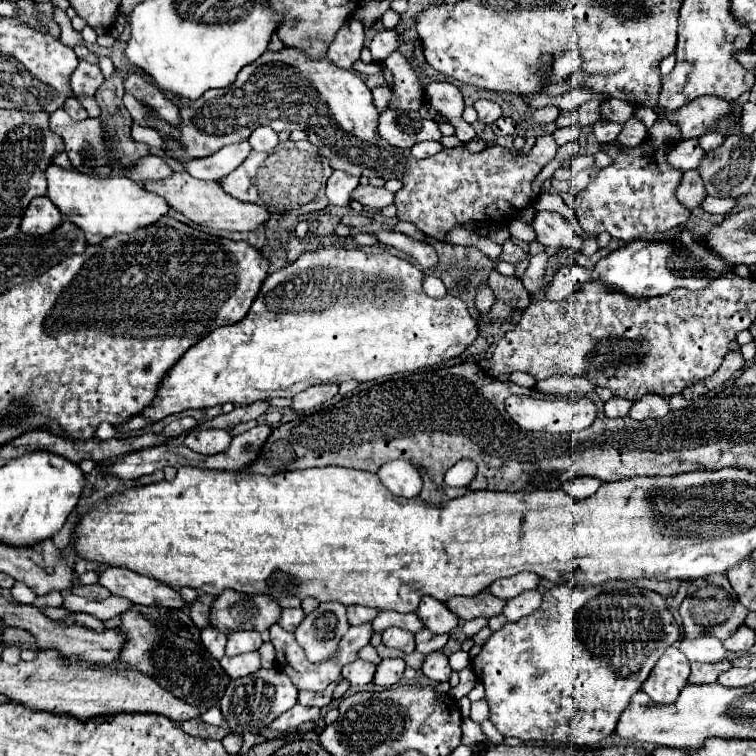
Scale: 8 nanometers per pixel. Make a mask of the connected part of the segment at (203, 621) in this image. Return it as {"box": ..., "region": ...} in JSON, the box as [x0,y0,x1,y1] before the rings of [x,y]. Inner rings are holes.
{"box":[189,595,213,629],"region":[[[201,595],[201,597],[197,597],[197,601],[189,609],[189,615],[191,615],[193,623],[197,627],[201,627],[201,629],[209,627],[209,609],[211,609],[211,603],[213,603],[211,595]]]}

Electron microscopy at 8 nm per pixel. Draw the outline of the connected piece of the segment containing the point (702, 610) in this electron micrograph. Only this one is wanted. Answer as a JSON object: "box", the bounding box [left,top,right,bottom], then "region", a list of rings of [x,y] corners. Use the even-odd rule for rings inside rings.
{"box":[679,575,749,641],"region":[[[725,575],[691,581],[691,589],[679,607],[679,615],[683,621],[683,639],[713,635],[713,637],[723,641],[735,633],[735,629],[745,621],[747,613],[749,611],[737,601],[735,593],[731,591]]]}

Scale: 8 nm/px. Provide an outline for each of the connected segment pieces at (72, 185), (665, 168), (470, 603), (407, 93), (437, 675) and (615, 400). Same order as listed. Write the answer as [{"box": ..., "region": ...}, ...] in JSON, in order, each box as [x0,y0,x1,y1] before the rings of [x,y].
[{"box":[47,165,169,237],"region":[[[49,165],[47,175],[47,197],[65,213],[79,229],[85,233],[99,233],[103,237],[113,237],[119,233],[133,233],[135,229],[153,225],[167,215],[169,203],[157,193],[145,191],[141,185],[129,177],[109,177],[109,179],[91,179],[85,173],[75,169],[67,171],[57,165]]]},{"box":[573,121,691,239],"region":[[[657,121],[647,139],[639,147],[623,147],[619,143],[601,145],[613,157],[613,165],[603,169],[593,183],[589,183],[573,201],[573,209],[579,217],[579,225],[593,235],[609,233],[615,239],[663,239],[667,231],[683,227],[691,211],[685,209],[677,197],[675,187],[679,183],[681,171],[673,169],[665,153],[671,143],[679,143],[679,129],[669,121]]]},{"box":[445,591,505,621],"region":[[[481,591],[473,597],[453,597],[445,603],[451,611],[455,611],[455,615],[463,621],[475,619],[475,617],[493,617],[497,613],[501,613],[505,601],[491,595],[489,591]]]},{"box":[385,53,423,111],"region":[[[391,53],[385,59],[385,65],[393,73],[393,93],[395,97],[391,99],[391,107],[403,109],[403,111],[417,111],[419,105],[423,103],[423,89],[419,83],[417,73],[411,69],[407,59],[401,53]]]},{"box":[421,653,451,681],"region":[[[433,653],[433,655],[427,655],[423,665],[421,665],[421,671],[423,675],[427,675],[431,681],[447,681],[449,679],[449,673],[451,673],[451,667],[447,663],[447,657],[443,653]]]},{"box":[603,397,631,417],"region":[[[611,397],[609,401],[605,401],[603,411],[609,417],[625,417],[627,411],[629,411],[629,407],[631,407],[631,401],[621,399],[621,397]]]}]

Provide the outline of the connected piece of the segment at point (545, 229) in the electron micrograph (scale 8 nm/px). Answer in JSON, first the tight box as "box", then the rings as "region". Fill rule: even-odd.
{"box":[531,211,581,251],"region":[[[537,211],[531,221],[531,227],[537,233],[537,241],[543,243],[545,247],[553,245],[553,247],[567,247],[573,251],[581,249],[581,237],[559,213]]]}

